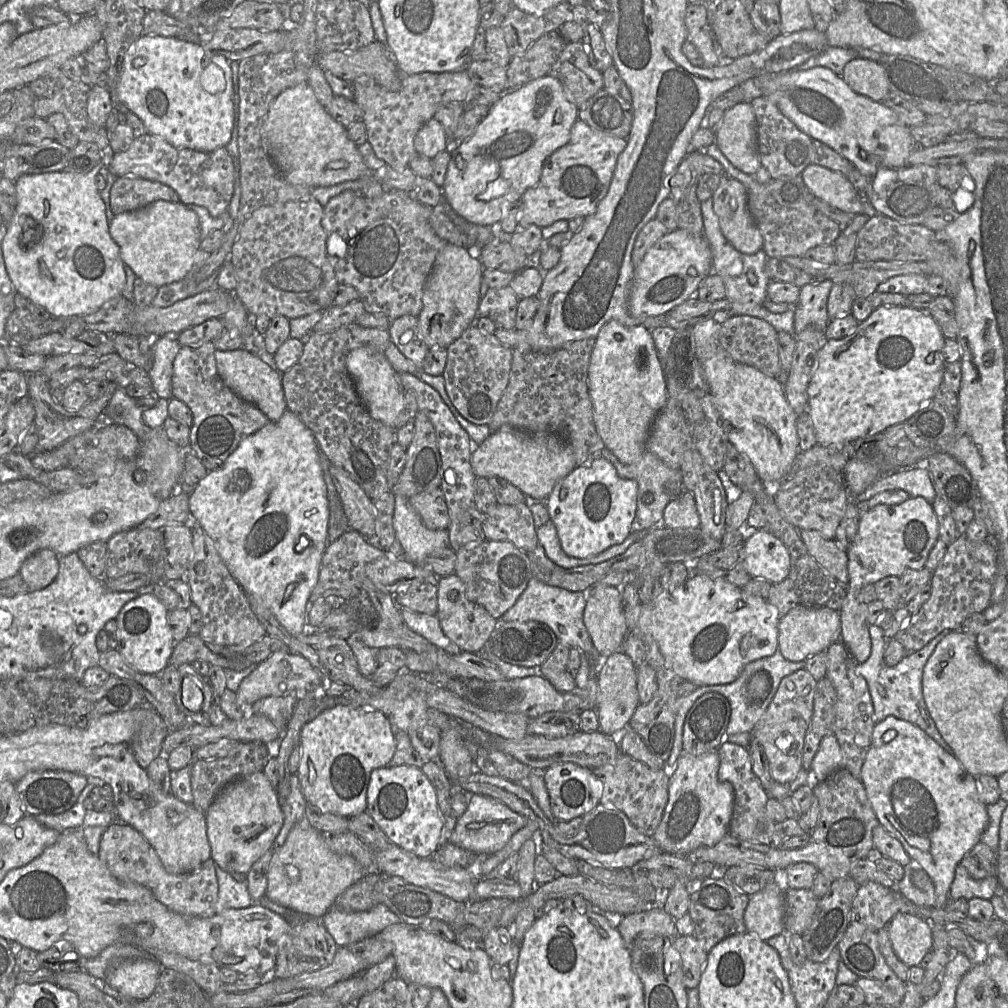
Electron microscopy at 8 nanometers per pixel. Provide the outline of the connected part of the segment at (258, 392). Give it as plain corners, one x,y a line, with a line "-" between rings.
246,349
214,352
217,371
223,382
244,400
256,405
270,421
278,421
287,409
281,374
263,362
260,356

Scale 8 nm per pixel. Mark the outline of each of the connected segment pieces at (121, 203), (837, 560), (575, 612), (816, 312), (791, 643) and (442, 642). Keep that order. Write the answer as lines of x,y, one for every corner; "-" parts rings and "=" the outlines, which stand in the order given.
138,176
117,177
110,189
109,198
113,215
137,210
157,200
180,202
171,187
=
798,529
809,554
840,583
848,585
848,557
835,539
826,539
819,532
=
532,577
514,605
508,609
499,620
506,622
538,621
545,623
552,629
558,642
565,646
582,650
589,660
590,656
596,657
600,656
600,654
594,647
583,622
585,605
585,592
573,592
551,586
=
831,280
815,285
807,284
800,288
799,299
794,307
794,335
798,335
808,326
815,326
825,332
829,317
827,302
833,286
=
797,604
790,609
778,622
779,651
784,658
792,662
805,661
840,640
839,611
828,607
812,607
=
399,607
404,623
414,633
425,638
435,647
450,655
459,655
463,651
443,633
437,615
428,615

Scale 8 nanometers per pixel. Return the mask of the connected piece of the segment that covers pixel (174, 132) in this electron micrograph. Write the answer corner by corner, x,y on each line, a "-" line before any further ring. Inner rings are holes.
142,34
125,53
116,94
128,109
141,119
148,133
162,137
175,147
208,152
226,147
230,141
234,120
230,61
204,45
174,36
-
208,63
215,63
224,73
226,87
220,93
209,93
200,83
200,74

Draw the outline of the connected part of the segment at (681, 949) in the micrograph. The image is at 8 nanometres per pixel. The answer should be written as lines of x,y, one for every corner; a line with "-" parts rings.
694,935
676,936
673,939
673,946
680,955
685,988
687,990
697,988
708,953

